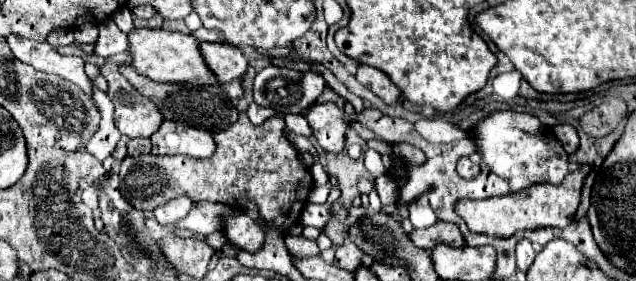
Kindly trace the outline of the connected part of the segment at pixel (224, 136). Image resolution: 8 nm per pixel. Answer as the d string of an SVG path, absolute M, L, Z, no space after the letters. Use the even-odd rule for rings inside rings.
M240 113L230 129L214 135L216 151L210 159L192 159L188 155L160 157L152 153L126 157L120 167L120 191L124 199L140 211L154 211L180 195L190 197L192 203L212 201L228 205L236 211L234 217L228 217L222 223L228 241L238 249L256 253L264 247L266 225L284 233L284 229L290 231L300 221L306 197L314 183L310 169L298 159L298 149L288 141L284 127L282 115L272 117L262 125L254 125L246 113ZM250 201L262 209L258 219L252 219L246 213Z

